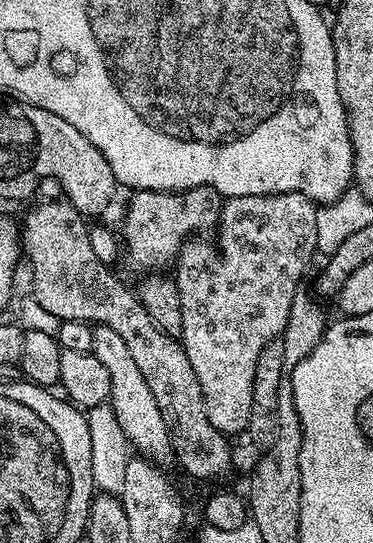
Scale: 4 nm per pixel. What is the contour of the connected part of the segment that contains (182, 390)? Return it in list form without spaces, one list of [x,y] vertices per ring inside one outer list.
[[[59,198],[53,204],[40,204],[33,212],[24,216],[24,224],[20,228],[20,243],[26,264],[32,267],[32,288],[38,306],[50,310],[61,320],[85,320],[90,325],[104,325],[122,336],[123,341],[130,346],[131,356],[135,364],[142,370],[154,399],[158,402],[162,418],[165,419],[171,436],[171,455],[196,480],[216,480],[224,476],[232,468],[232,448],[229,437],[214,430],[210,418],[206,418],[206,402],[202,402],[202,386],[198,386],[198,374],[194,374],[194,366],[190,366],[190,358],[186,358],[186,350],[179,339],[168,336],[146,314],[146,306],[142,306],[139,295],[132,292],[116,280],[113,269],[102,262],[102,258],[94,255],[90,247],[89,221],[67,199]]]

